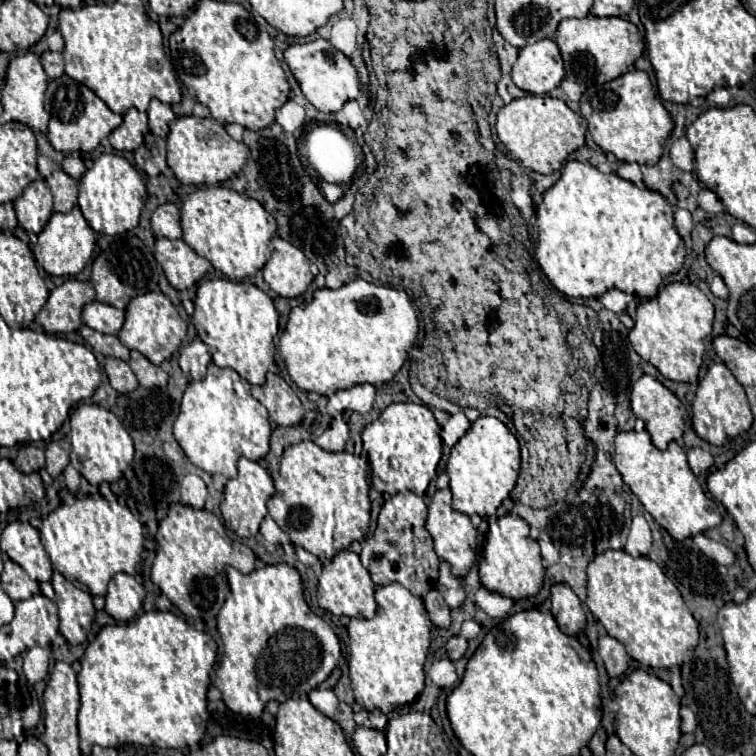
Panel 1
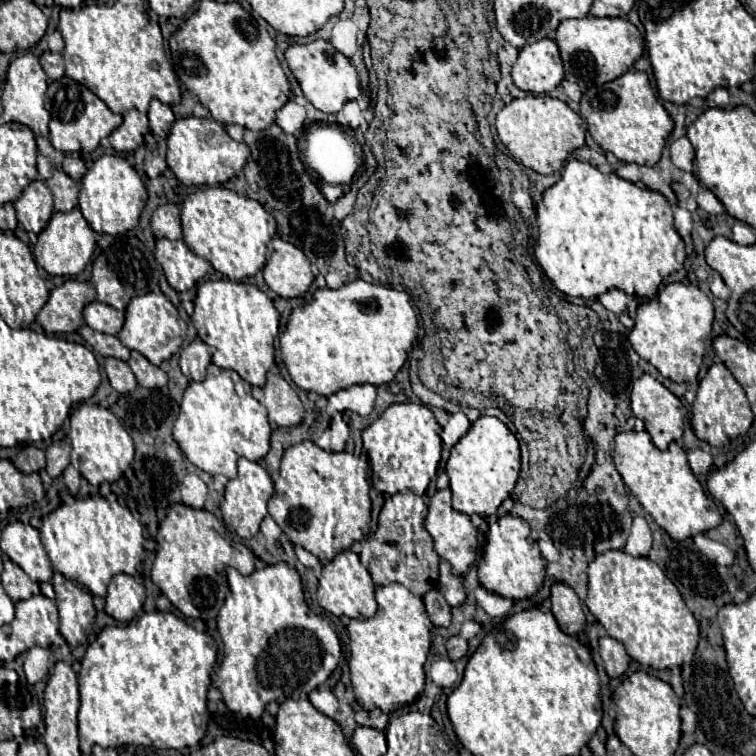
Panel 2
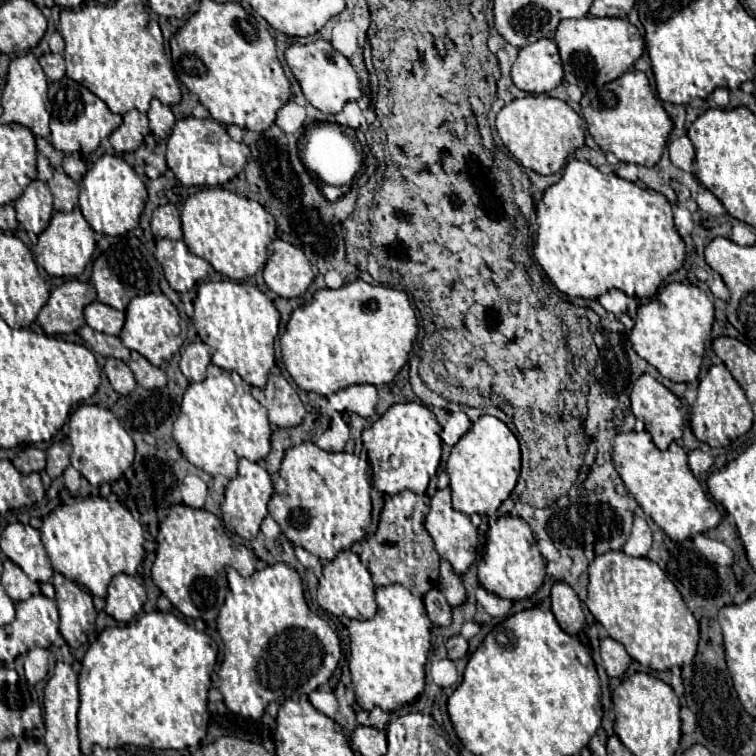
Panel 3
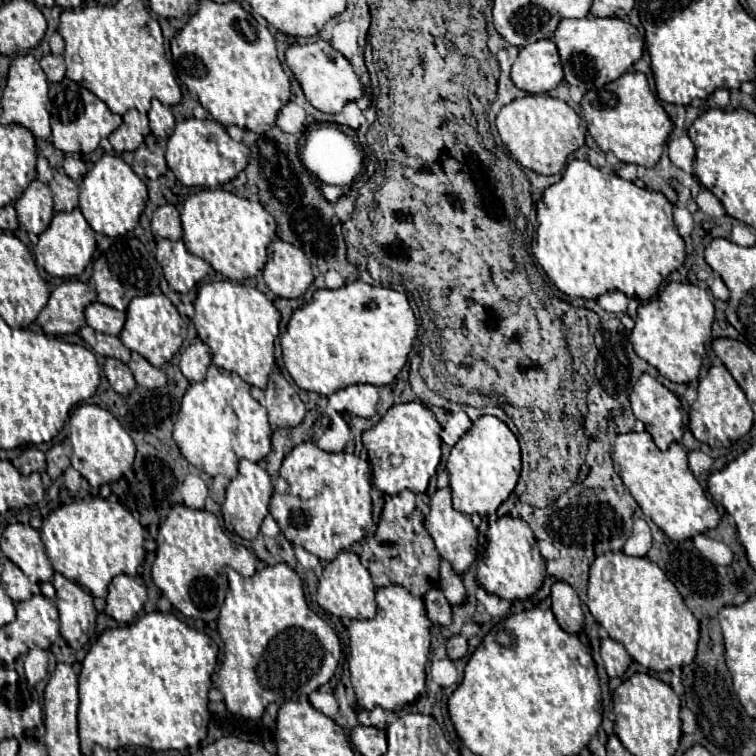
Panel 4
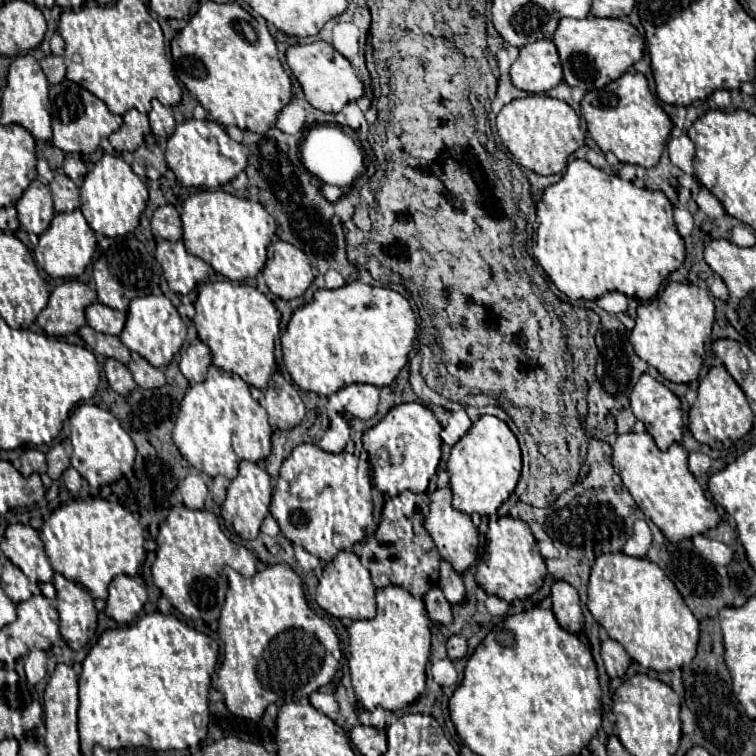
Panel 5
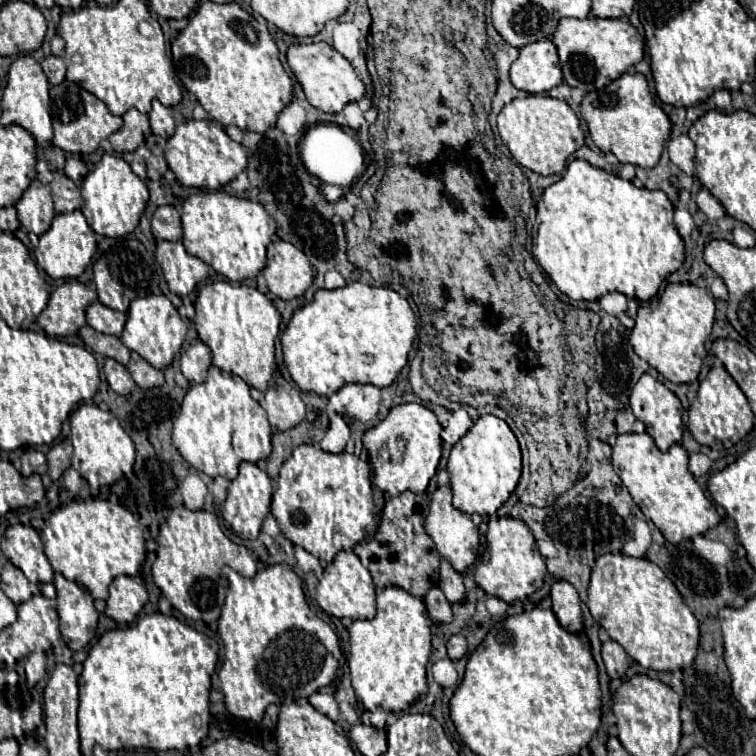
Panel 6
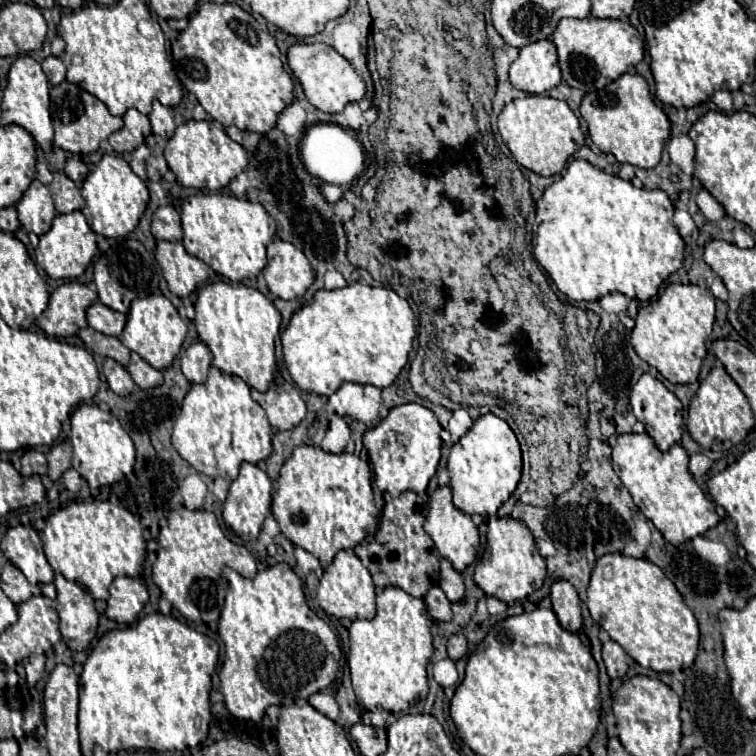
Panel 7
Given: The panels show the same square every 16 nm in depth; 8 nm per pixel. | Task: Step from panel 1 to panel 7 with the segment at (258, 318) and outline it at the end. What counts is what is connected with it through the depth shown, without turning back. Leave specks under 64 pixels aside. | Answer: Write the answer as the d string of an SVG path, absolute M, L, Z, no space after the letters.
M214 282L208 286L202 286L198 292L198 300L196 300L196 330L200 340L212 350L214 358L212 358L212 366L220 368L222 372L228 374L236 374L240 376L248 386L256 388L258 392L266 392L268 384L272 380L272 372L274 372L274 340L280 332L280 312L274 308L274 304L256 288L244 286L244 284L228 284L228 282Z

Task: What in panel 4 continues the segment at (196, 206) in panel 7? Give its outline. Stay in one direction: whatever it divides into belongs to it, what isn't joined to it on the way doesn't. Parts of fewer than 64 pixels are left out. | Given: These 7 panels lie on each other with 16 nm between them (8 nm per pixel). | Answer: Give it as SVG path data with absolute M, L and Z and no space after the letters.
M222 188L200 190L188 196L182 206L182 228L186 248L212 264L216 272L236 282L254 278L264 268L268 246L276 235L274 218L258 202Z

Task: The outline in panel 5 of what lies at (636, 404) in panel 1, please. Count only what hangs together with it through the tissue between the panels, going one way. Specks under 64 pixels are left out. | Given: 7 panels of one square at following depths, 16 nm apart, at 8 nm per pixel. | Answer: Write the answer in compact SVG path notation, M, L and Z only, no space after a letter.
M650 374L640 376L640 380L634 384L632 394L630 394L630 404L632 404L632 412L638 420L644 422L646 432L654 438L656 446L660 450L666 450L670 444L680 442L682 440L682 430L684 430L684 412L682 412L682 404L678 400L678 396L674 396L664 384L660 384L656 378L652 378Z

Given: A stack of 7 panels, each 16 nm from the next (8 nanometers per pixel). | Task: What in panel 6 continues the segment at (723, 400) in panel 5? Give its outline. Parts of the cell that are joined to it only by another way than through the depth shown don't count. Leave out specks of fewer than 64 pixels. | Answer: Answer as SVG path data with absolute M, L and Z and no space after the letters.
M714 366L708 376L700 382L698 396L690 406L688 412L688 430L700 444L712 448L712 450L726 450L734 446L738 440L742 440L754 426L754 414L750 410L750 404L740 390L740 386L734 382L734 378L726 372L724 366Z

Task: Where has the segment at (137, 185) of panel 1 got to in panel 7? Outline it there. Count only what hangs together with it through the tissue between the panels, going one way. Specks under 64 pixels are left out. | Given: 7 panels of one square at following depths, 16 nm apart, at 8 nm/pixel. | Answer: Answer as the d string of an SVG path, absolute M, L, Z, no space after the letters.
M104 154L102 160L96 164L96 168L88 174L88 180L84 180L82 184L82 198L86 202L84 210L90 212L90 228L96 234L116 238L116 236L126 236L136 228L148 204L148 188L132 172L132 168L122 156Z

